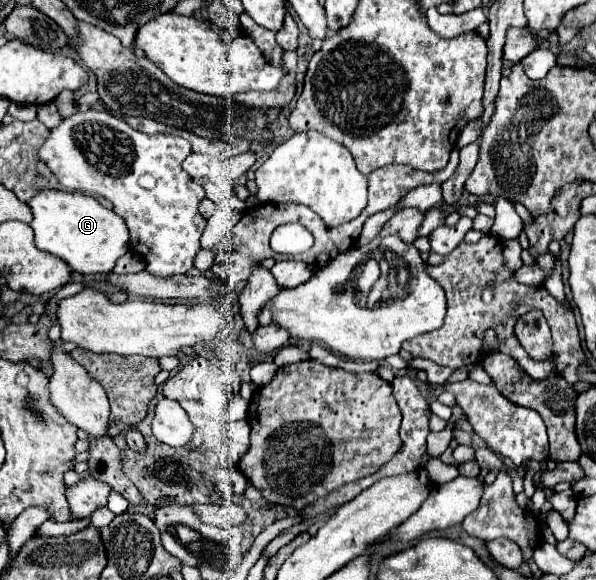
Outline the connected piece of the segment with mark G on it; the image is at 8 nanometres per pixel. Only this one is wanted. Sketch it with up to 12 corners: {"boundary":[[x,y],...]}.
{"boundary":[[37,190],[41,252],[109,274],[129,250],[121,216],[93,196]]}

